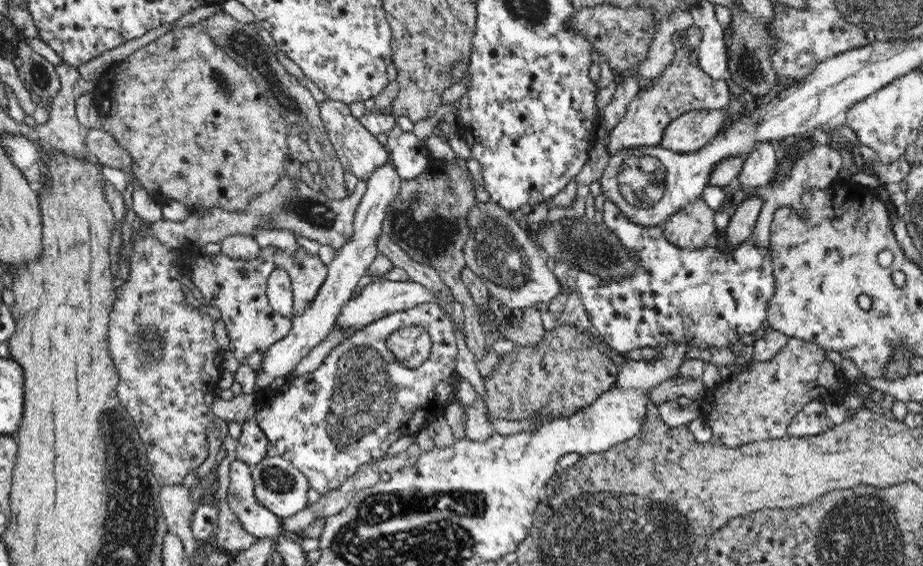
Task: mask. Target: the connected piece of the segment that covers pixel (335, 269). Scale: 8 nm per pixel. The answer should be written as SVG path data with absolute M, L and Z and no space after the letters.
M391 162L379 166L367 180L366 192L360 198L360 204L355 210L353 237L344 244L334 255L334 259L328 268L328 278L318 291L316 300L310 304L310 308L302 316L292 318L292 328L288 336L278 340L267 348L264 358L260 362L260 369L256 371L254 392L262 393L264 390L280 377L290 375L297 364L306 356L317 344L320 344L332 331L334 320L339 316L344 304L352 299L354 288L358 286L370 265L378 256L378 240L384 236L383 222L387 215L389 206L395 201L401 189L403 179L396 172Z

